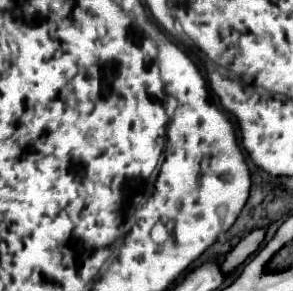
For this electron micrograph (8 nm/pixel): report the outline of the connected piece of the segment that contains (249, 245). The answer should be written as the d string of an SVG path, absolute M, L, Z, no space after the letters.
M258 227L258 229L250 231L250 233L226 255L226 259L224 259L224 263L222 263L224 273L230 273L230 271L234 271L240 263L244 263L244 261L262 245L264 237L266 237L266 227Z

